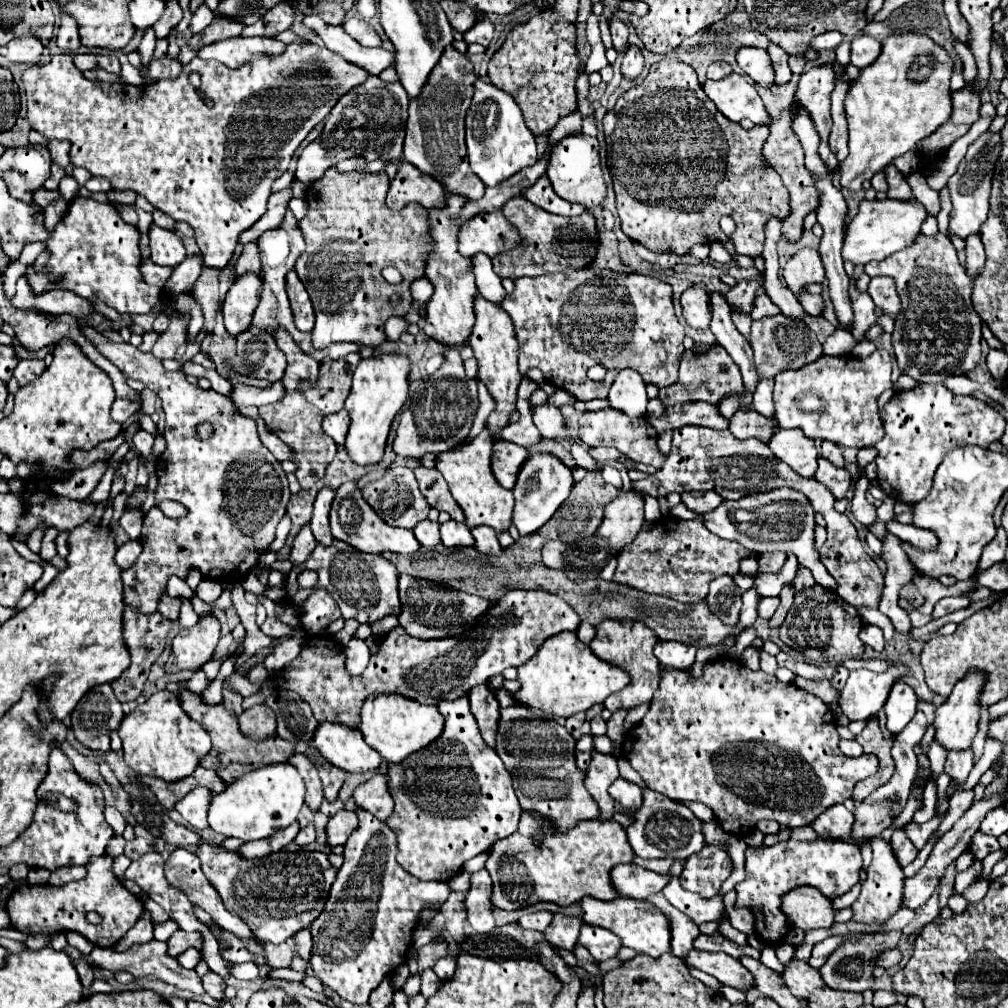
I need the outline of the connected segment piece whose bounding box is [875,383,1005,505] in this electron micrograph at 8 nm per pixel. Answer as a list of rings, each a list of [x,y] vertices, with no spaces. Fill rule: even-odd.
[[[921,383],[911,391],[897,391],[893,399],[885,405],[881,411],[883,427],[885,427],[885,437],[881,443],[875,443],[875,449],[879,451],[875,457],[877,463],[877,481],[881,489],[887,493],[887,497],[903,503],[919,503],[925,499],[933,487],[933,475],[937,467],[941,465],[945,453],[967,447],[967,445],[979,445],[979,447],[989,447],[993,441],[999,441],[1005,429],[1005,419],[1003,415],[991,407],[989,403],[973,397],[973,395],[953,395],[949,389],[945,389],[941,383],[929,385]]]

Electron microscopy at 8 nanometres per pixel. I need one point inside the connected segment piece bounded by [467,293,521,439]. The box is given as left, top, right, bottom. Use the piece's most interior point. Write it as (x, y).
(493, 340)

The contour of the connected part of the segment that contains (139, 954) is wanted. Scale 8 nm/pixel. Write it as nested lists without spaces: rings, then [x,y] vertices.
[[[157,939],[133,945],[125,953],[117,953],[113,947],[93,947],[87,961],[95,963],[103,969],[111,969],[111,971],[129,971],[135,977],[149,977],[151,975],[151,977],[157,977],[157,979],[161,979],[161,981],[165,981],[177,989],[187,989],[193,995],[205,995],[205,989],[203,989],[203,983],[201,983],[201,977],[197,975],[197,971],[195,969],[183,969],[173,957],[167,955],[167,943],[157,941]]]

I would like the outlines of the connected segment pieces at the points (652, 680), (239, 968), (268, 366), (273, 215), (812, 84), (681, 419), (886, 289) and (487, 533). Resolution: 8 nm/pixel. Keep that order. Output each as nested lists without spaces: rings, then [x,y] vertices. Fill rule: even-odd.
[[[603,621],[597,625],[597,635],[595,639],[591,641],[591,651],[611,663],[611,665],[617,665],[621,669],[625,669],[631,677],[629,685],[619,691],[617,695],[611,695],[607,697],[605,701],[605,707],[611,711],[611,713],[617,713],[617,711],[629,711],[641,703],[649,703],[653,699],[653,693],[659,685],[659,671],[661,667],[657,665],[657,657],[653,655],[653,645],[657,643],[657,635],[643,623],[633,623],[633,621]]]
[[[253,962],[233,963],[231,973],[239,980],[254,980],[259,977],[259,968]]]
[[[249,327],[237,335],[237,357],[231,361],[237,373],[261,377],[267,381],[279,381],[285,371],[285,353],[279,351],[273,333],[257,331]]]
[[[291,187],[273,193],[269,197],[269,207],[267,207],[265,215],[253,227],[249,227],[247,231],[241,233],[239,243],[245,245],[249,241],[257,241],[267,229],[277,229],[281,225],[281,221],[283,221],[283,215],[285,215],[285,209],[287,209],[289,199],[291,199]]]
[[[823,63],[823,65],[815,65],[809,71],[805,71],[799,77],[799,87],[795,93],[795,101],[799,105],[803,105],[813,121],[815,127],[821,135],[821,145],[819,145],[819,155],[821,159],[829,165],[831,171],[837,169],[837,157],[829,147],[829,133],[831,133],[831,113],[829,113],[829,105],[831,105],[831,93],[835,89],[835,69],[833,63]]]
[[[677,403],[665,411],[665,415],[659,419],[647,417],[647,421],[657,429],[657,431],[667,431],[667,429],[677,429],[683,425],[705,425],[713,429],[727,429],[729,421],[723,419],[711,403]]]
[[[873,277],[869,283],[869,291],[867,291],[875,303],[877,309],[881,309],[883,315],[891,315],[893,319],[899,315],[901,311],[901,301],[899,295],[895,291],[895,283],[889,277]]]
[[[473,527],[471,533],[475,537],[475,549],[479,553],[495,555],[495,557],[501,553],[501,545],[497,541],[497,533],[491,527]]]

